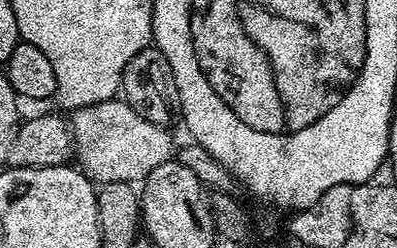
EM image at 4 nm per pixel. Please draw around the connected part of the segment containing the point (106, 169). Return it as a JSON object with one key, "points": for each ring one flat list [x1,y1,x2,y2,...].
{"points":[[112,100,72,110,69,114,73,154,84,174,92,183,142,183,157,164,172,161,173,146,164,127,145,120,128,102]]}

